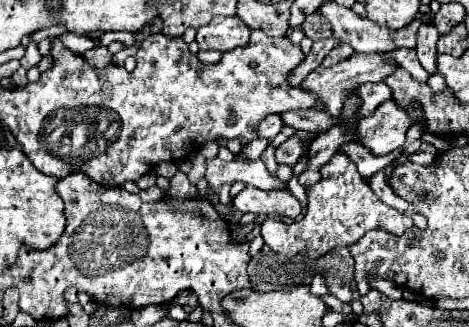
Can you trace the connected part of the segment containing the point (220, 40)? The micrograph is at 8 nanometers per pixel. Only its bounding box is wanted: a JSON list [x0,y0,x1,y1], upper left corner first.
[196,16,250,52]

